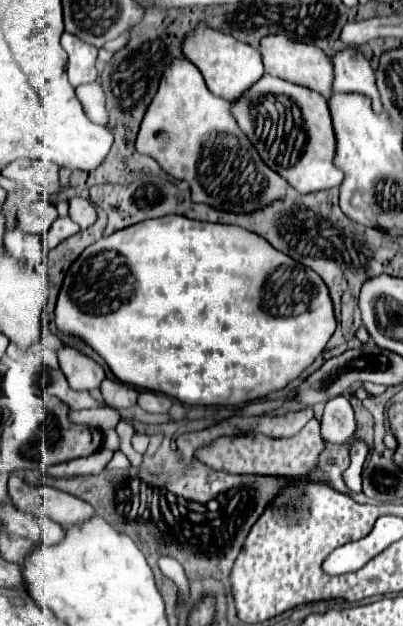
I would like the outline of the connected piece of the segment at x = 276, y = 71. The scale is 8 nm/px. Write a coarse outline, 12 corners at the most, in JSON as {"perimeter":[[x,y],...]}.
{"perimeter":[[281,34],[259,44],[267,74],[331,96],[321,48]]}

